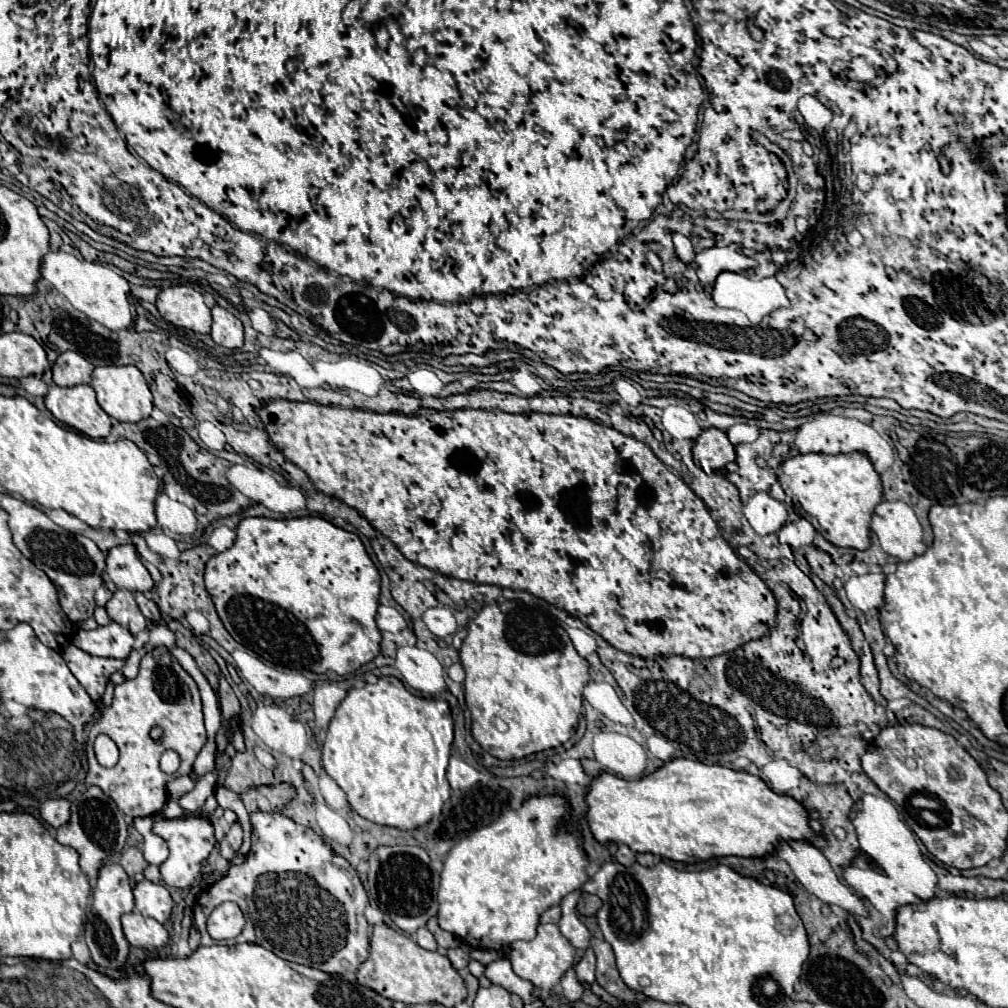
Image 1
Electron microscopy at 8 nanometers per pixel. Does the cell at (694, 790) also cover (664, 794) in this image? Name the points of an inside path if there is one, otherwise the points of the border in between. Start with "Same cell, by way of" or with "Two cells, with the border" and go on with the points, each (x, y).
Same cell, by way of (681, 796)

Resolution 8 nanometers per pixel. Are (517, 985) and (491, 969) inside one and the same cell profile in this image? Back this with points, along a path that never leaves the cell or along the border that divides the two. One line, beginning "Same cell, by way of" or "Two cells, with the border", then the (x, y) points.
Same cell, by way of (510, 981)

